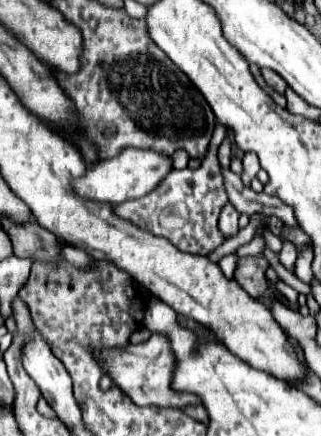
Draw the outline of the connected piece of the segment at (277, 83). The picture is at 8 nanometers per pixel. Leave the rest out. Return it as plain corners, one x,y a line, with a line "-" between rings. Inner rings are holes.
263,69
261,75
263,75
263,79
265,79
265,83
267,83
269,87
273,87
277,93
285,93
287,83
283,83
283,79
281,79
279,75
275,75
275,71
267,71
267,69

